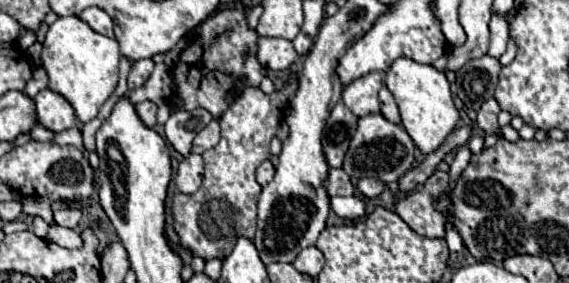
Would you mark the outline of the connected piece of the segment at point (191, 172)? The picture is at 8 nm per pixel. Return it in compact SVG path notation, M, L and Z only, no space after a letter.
M189 155L185 157L175 175L175 185L181 193L195 193L201 187L203 181L203 159L201 155Z

